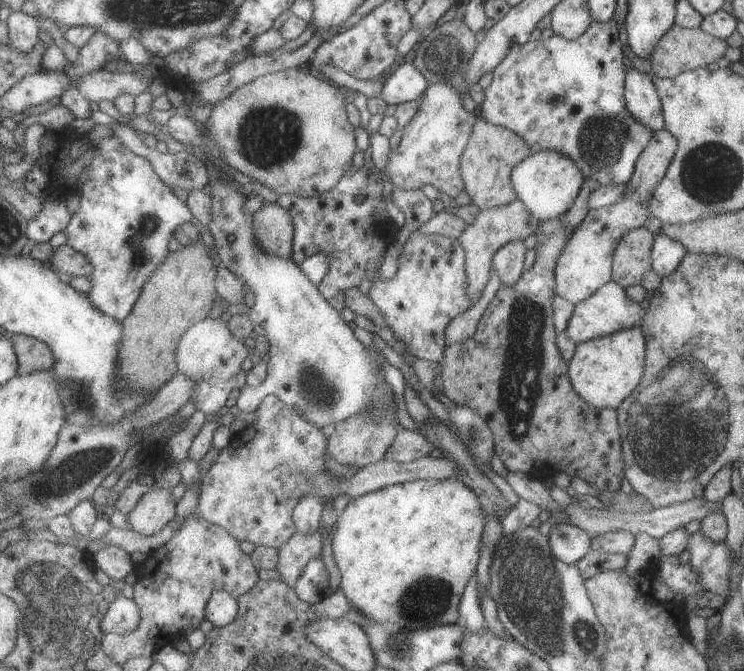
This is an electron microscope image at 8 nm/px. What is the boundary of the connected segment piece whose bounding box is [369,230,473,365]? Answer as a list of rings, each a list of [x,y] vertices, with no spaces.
[[[416,230],[404,248],[398,274],[394,278],[384,279],[378,272],[378,278],[371,288],[369,296],[388,318],[388,324],[395,332],[395,339],[403,341],[407,348],[412,350],[415,359],[424,359],[437,365],[444,358],[444,350],[447,346],[446,326],[452,318],[463,314],[473,305],[473,299],[469,294],[469,274],[465,263],[465,250],[462,249],[456,238],[448,238],[448,236],[440,234],[422,234]]]

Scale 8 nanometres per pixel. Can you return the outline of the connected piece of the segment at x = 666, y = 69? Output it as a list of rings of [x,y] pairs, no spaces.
[[[674,24],[655,47],[651,58],[652,71],[659,78],[675,78],[688,70],[705,68],[710,63],[716,63],[725,56],[728,47],[725,39],[712,37],[701,28],[688,29]]]

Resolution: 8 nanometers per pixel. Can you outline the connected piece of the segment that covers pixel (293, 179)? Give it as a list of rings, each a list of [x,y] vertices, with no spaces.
[[[311,66],[268,74],[238,88],[230,98],[216,104],[207,129],[222,148],[222,156],[228,165],[276,190],[279,196],[298,194],[316,198],[335,190],[342,178],[354,170],[354,156],[359,151],[346,96],[338,85],[315,73]]]

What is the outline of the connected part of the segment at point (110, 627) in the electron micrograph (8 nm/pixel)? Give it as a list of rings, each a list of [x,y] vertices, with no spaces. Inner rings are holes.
[[[125,596],[116,597],[111,604],[108,615],[102,622],[102,630],[106,634],[128,634],[138,630],[142,624],[142,608],[135,599],[130,600]]]

